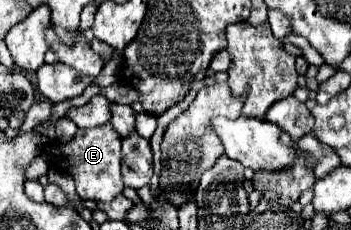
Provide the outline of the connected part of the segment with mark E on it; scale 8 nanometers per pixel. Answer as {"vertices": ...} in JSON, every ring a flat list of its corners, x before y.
{"vertices":[[111,124,89,128,89,130,77,130,75,138,71,142,51,144,47,146,37,158,33,158,33,164,25,168,25,180,39,180,39,176,47,174,49,168,65,170,77,184,77,194,81,200,103,200,111,202,117,194,123,192,123,180,121,180,121,138,113,130]]}

